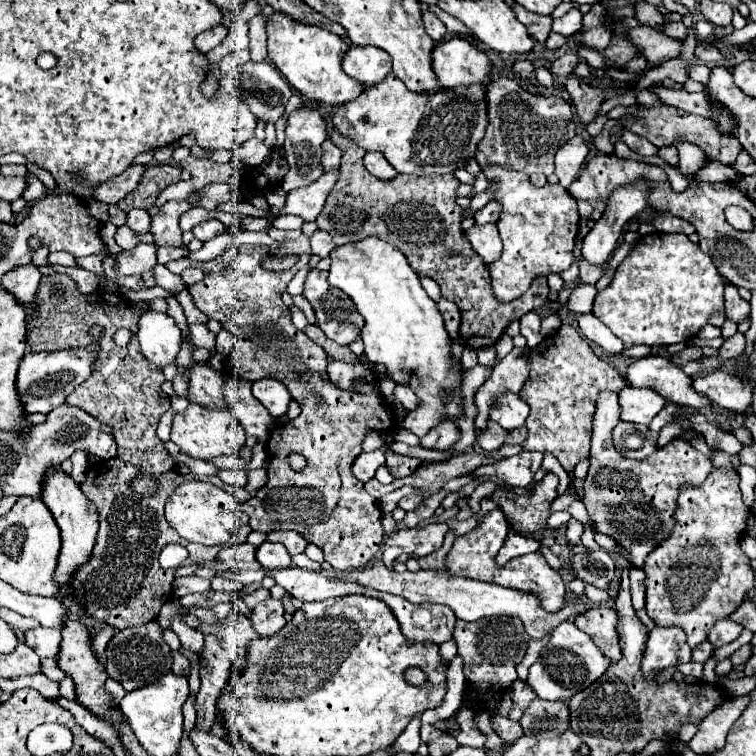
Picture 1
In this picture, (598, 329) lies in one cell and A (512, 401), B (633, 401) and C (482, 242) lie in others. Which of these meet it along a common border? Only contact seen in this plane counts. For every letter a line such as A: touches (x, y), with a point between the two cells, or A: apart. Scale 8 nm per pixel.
A: apart
B: apart
C: apart

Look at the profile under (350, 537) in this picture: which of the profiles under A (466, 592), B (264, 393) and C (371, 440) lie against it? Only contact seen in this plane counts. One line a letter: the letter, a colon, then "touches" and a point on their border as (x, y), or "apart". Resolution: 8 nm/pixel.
A: touches (364, 566)
B: touches (279, 381)
C: touches (365, 436)

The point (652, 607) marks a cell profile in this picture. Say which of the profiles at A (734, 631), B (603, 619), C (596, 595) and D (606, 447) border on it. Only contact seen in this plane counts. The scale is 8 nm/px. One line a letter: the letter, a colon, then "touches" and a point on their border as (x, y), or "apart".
A: touches (713, 625)
B: apart
C: apart
D: touches (675, 511)

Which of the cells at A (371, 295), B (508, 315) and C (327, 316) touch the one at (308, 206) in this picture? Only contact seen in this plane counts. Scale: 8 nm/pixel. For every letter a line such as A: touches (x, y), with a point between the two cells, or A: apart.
A: apart
B: touches (327, 195)
C: apart

